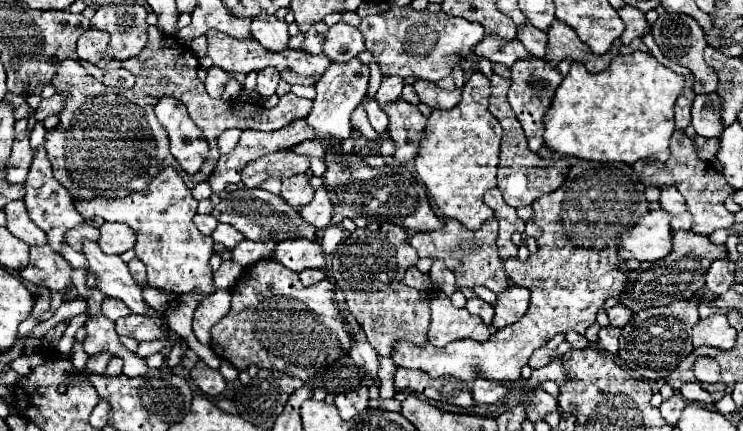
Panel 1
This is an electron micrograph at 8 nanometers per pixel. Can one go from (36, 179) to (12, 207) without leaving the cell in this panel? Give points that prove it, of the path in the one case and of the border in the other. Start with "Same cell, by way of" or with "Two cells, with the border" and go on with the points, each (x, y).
Two cells, with the border (23, 200), (25, 201), (27, 212), (29, 213), (29, 218), (31, 218), (31, 220), (39, 228), (41, 228), (41, 230), (45, 231), (47, 243)

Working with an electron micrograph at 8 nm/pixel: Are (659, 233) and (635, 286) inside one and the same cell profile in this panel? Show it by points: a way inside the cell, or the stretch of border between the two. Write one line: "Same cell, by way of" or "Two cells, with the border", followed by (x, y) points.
Two cells, with the border (642, 263), (656, 262), (657, 260), (661, 260), (661, 258), (664, 258), (667, 254), (669, 254), (670, 249), (672, 248), (672, 239), (674, 233)

